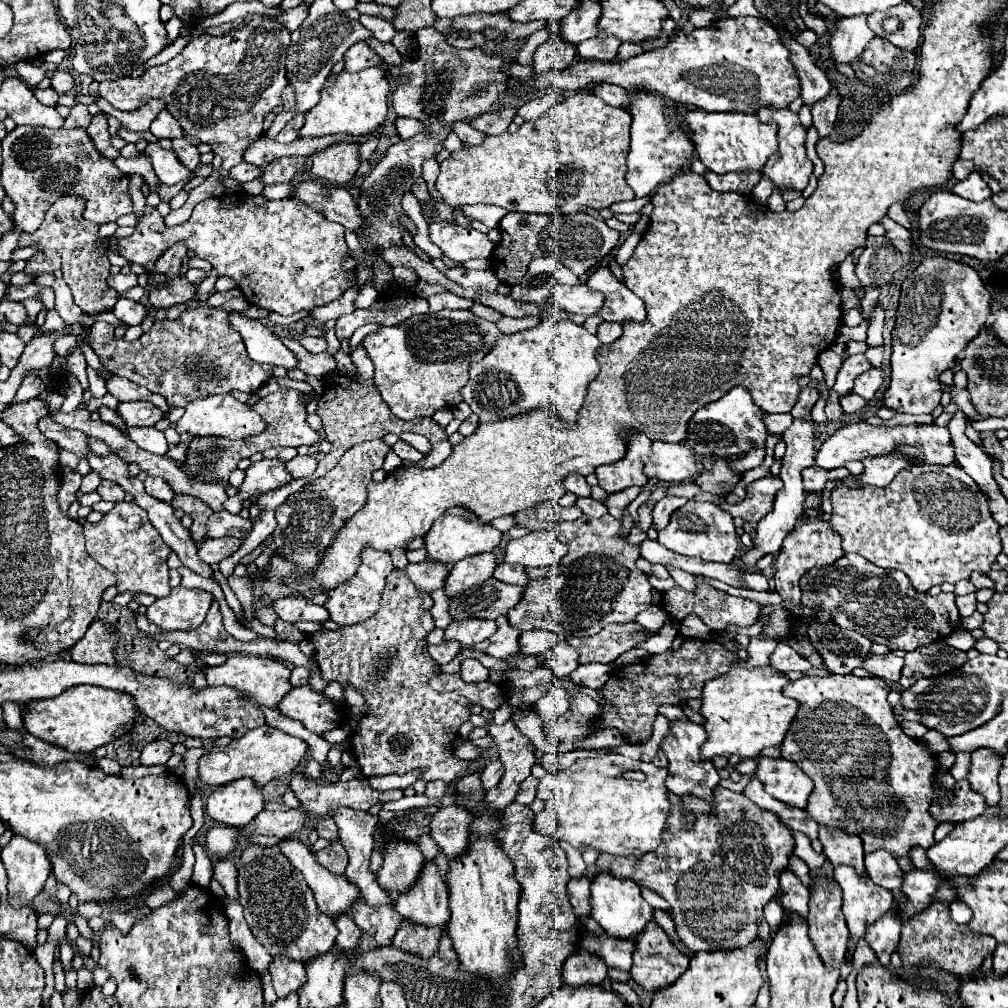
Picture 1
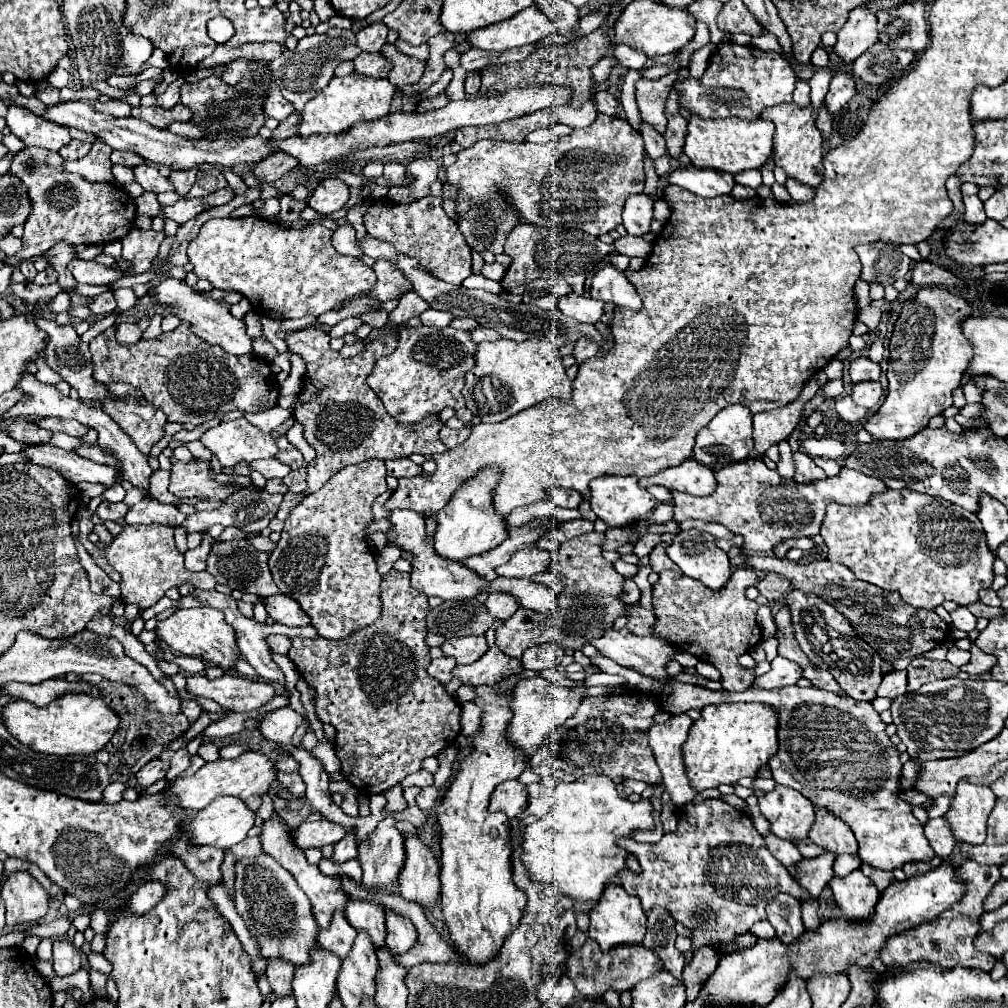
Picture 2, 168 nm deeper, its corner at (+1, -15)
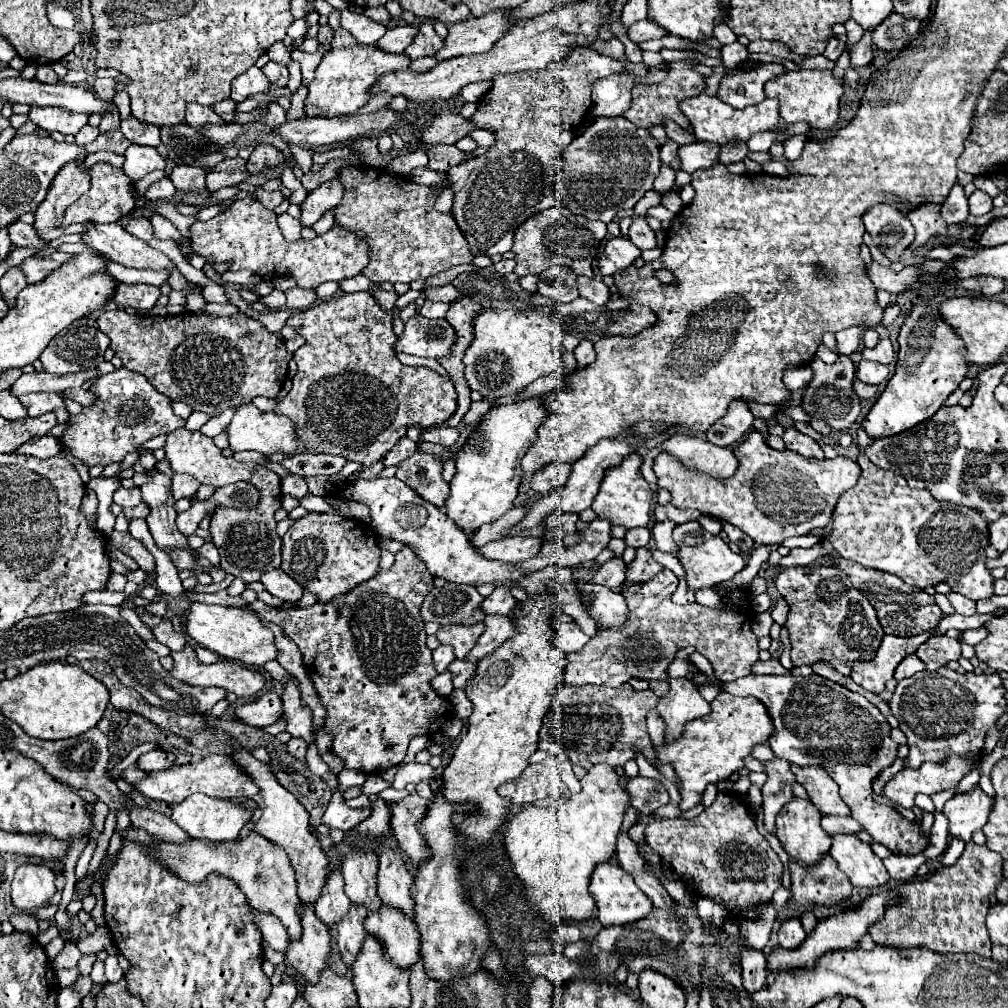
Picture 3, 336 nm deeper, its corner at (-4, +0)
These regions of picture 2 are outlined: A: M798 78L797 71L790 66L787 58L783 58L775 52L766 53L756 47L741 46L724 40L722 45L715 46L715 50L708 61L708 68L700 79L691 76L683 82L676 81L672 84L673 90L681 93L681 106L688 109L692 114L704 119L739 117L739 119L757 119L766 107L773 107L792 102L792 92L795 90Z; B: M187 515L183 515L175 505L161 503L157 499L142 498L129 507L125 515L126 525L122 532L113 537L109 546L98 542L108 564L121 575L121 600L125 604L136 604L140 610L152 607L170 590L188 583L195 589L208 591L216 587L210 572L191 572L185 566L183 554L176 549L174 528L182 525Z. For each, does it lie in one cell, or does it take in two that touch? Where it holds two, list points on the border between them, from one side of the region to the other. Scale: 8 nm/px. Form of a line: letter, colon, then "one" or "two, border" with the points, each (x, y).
A: one
B: two, border (128, 525), (162, 523), (169, 524), (173, 528)

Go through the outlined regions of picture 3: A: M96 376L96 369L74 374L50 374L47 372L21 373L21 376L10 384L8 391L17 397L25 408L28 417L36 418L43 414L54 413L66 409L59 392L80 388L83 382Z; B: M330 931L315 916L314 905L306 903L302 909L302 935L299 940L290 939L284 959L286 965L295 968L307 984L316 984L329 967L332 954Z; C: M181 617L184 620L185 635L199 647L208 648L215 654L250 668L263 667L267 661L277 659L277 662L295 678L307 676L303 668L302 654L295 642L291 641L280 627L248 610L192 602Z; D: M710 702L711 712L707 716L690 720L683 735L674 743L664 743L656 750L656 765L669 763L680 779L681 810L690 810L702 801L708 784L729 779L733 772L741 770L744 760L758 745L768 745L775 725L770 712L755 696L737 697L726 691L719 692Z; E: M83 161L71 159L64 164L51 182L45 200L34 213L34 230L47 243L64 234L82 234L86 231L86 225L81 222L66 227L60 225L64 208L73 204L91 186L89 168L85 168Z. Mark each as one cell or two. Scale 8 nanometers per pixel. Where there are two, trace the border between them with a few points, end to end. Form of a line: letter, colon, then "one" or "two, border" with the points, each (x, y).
A: two, border (58, 393), (30, 392), (17, 398)
B: one
C: two, border (259, 617), (260, 623), (272, 634), (274, 646), (277, 649), (277, 658)
D: one
E: one

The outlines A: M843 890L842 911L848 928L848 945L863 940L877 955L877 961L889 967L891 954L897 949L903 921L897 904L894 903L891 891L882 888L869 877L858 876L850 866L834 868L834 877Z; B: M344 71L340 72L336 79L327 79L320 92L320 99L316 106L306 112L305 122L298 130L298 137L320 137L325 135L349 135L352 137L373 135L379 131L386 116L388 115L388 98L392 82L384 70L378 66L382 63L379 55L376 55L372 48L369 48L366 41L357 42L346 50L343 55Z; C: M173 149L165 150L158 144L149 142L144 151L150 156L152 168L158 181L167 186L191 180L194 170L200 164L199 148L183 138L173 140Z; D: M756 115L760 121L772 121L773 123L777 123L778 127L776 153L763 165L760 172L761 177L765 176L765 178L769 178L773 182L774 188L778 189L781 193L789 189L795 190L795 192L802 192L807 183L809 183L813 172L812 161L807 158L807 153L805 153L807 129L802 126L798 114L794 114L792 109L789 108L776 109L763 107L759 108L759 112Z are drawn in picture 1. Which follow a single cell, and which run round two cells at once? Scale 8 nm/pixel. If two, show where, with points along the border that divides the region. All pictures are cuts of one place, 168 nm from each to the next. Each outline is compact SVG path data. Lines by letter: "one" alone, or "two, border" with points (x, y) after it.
A: two, border (894, 903), (866, 930), (864, 940)
B: two, border (377, 67), (367, 67), (354, 72), (344, 71)
C: two, border (172, 150), (176, 157), (192, 171)
D: one

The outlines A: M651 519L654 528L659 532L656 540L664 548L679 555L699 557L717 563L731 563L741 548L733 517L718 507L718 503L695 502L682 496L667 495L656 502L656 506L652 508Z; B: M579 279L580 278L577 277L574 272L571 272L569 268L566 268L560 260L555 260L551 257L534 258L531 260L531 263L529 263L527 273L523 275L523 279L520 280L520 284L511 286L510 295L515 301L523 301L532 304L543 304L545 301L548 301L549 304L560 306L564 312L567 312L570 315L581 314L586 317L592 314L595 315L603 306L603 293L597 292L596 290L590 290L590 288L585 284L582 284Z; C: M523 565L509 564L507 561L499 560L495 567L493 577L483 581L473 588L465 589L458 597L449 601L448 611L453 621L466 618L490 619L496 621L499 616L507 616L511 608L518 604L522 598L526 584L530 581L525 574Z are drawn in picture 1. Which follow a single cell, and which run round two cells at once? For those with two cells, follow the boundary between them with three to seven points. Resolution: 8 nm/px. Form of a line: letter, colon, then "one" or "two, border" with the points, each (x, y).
A: two, border (688, 499), (682, 506), (679, 506), (670, 514), (668, 521), (658, 531)
B: two, border (581, 284), (557, 284), (550, 291), (548, 300)
C: two, border (493, 577), (506, 583), (525, 585)

